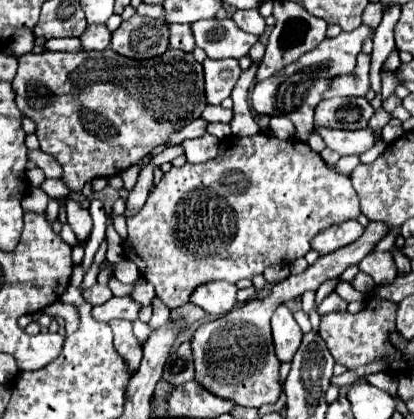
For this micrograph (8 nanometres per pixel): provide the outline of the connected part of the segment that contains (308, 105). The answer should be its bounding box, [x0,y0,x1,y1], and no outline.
[251,25,373,143]

